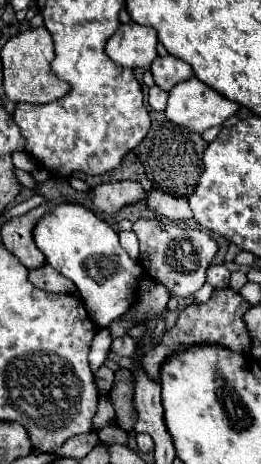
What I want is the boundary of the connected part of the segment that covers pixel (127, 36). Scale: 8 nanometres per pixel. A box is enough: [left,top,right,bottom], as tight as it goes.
[106,23,158,69]

